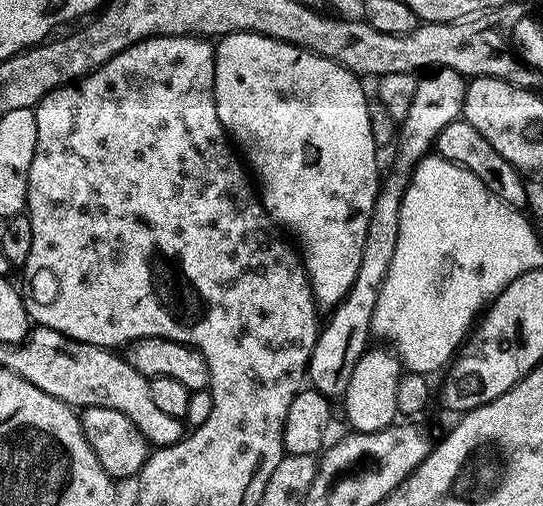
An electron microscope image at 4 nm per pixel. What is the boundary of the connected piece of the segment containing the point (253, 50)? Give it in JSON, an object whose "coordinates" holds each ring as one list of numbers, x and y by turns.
{"coordinates":[[238,32,238,33,237,33,237,34,236,34,236,35,235,35,235,36,229,36,229,37,226,37,226,38,223,38,223,39,220,39,220,40,219,40,219,41,218,41,218,44,217,44,217,47,216,47,216,48,215,48,215,105,216,105,216,106,217,106,217,114,218,114,218,115,219,115,219,117,220,117,220,118,222,118,222,119,223,119,223,126,224,126,224,128,226,128,226,129,227,129,227,131,228,131,228,133,229,133,229,136,230,136,230,139,231,139,231,140,232,140,232,141,234,141,234,143,235,143,235,144,236,144,236,145,238,145,238,147,239,147,239,148,240,148,240,149,241,149,241,152,242,152,242,148,241,148,241,147,243,147,243,152,244,152,244,153,243,153,243,152,242,152,242,155,243,155,243,156,244,156,244,157,245,157,245,160,246,160,246,163,247,163,247,164,248,164,248,165,250,165,250,167,251,167,251,168,252,168,252,169,253,169,253,172,254,172,254,168,253,168,253,167,255,167,255,172,256,172,256,173,255,173,255,172,254,172,254,175,255,175,255,176,256,176,256,177,257,177,257,180,258,180,258,176,257,176,257,175,259,175,259,180,260,180,260,182,261,182,261,183,263,183,263,188,262,188,262,187,261,187,261,199,262,199,262,202,263,202,263,206,264,206,264,208,266,208,266,209,267,209,267,215,268,215,268,216,270,216,270,217,271,217,271,219,272,219,272,221,274,221,274,223,275,223,275,224,276,224,276,225,279,225,279,226,282,226,282,224,284,224,284,226,285,226,285,227,287,227,287,228,288,228,288,230,289,230,289,231,291,231,291,232,292,232,292,234,293,234,293,235,295,235,295,240,296,240,296,241,295,241,295,240,294,240,294,243,295,243,295,244,296,244,296,245,297,245,297,248,298,248,298,251,299,251,299,252,300,252,300,253,301,253,301,259,302,259,302,262,303,262,303,265,304,265,304,266,306,266,306,268,307,268,307,277,309,277,309,279,311,279,311,288,312,288,312,290,313,290,313,291,314,291,314,292,315,292,315,299,316,299,316,301,318,301,318,303,319,303,319,304,320,304,320,305,322,305,322,307,323,307,323,308,324,308,324,309,327,309,327,310,334,310,334,309,336,309,336,308,338,308,338,306,339,306,339,304,340,304,340,303,342,303,342,301,343,301,343,300,344,300,344,299,345,299,345,298,346,298,346,296,347,296,347,295,348,295,348,294,349,294,349,292,350,292,350,288,351,288,351,287,352,287,352,286,353,286,353,284,354,284,354,283,355,283,355,281,356,281,356,280,357,280,357,274,358,274,358,270,360,270,360,269,361,269,361,264,362,264,362,254,363,254,363,253,364,253,364,251,365,251,365,242,366,242,366,239,367,239,367,237,368,237,368,235,369,235,369,224,370,224,370,219,371,219,371,218,373,218,373,212,374,212,374,204,375,204,375,203,376,203,376,202,377,202,377,200,378,200,378,194,379,194,379,189,380,189,380,185,381,185,381,173,380,173,380,174,379,174,379,156,378,156,378,154,377,154,377,153,375,153,375,132,374,132,374,130,373,130,373,129,371,129,371,112,370,112,370,110,369,110,369,109,367,109,367,96,366,96,366,94,365,94,365,93,363,93,363,88,362,88,362,86,361,86,361,85,359,85,359,84,362,84,362,83,361,83,361,80,360,80,360,77,358,77,358,76,356,76,356,75,355,75,355,73,354,73,354,72,349,72,349,71,347,71,347,69,346,69,346,68,342,68,342,67,341,67,341,66,340,66,340,64,335,64,335,63,334,63,334,62,333,62,333,61,332,61,332,60,326,60,326,59,325,59,325,57,324,57,324,56,316,56,316,55,315,55,315,53,314,53,314,52,306,52,306,51,305,51,305,50,304,50,304,49,303,49,303,48,296,48,296,47,295,47,295,45,294,45,294,44,284,44,284,43,283,43,283,41,282,41,282,40,274,40,274,39,273,39,273,38,269,38,269,37,268,37,268,36,258,36,258,34,256,34,256,32]]}

